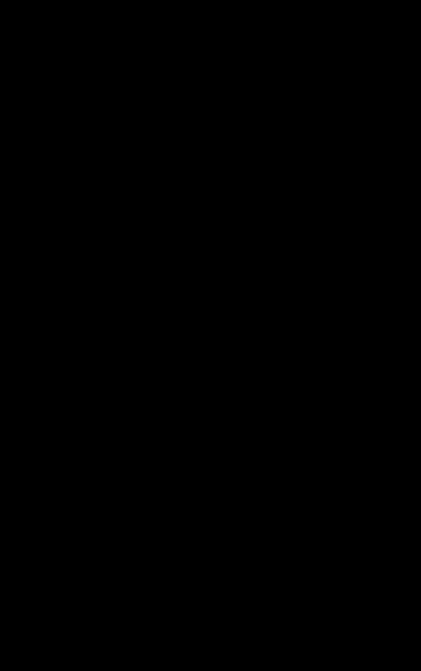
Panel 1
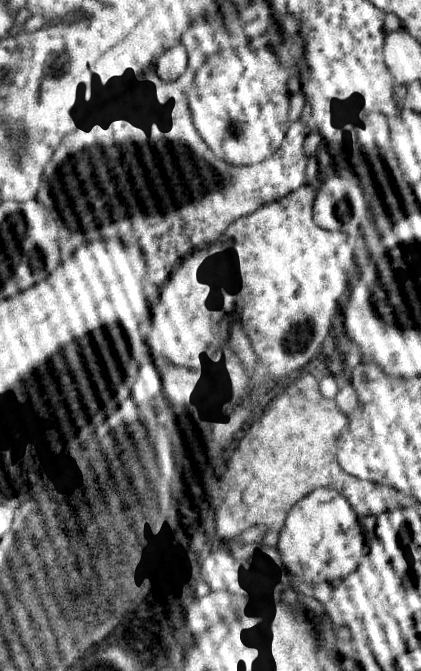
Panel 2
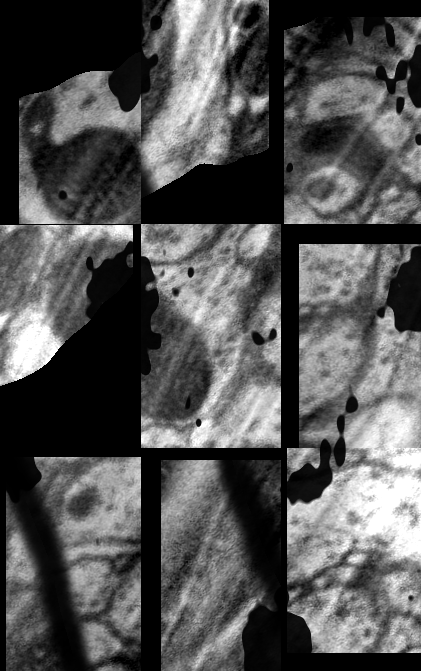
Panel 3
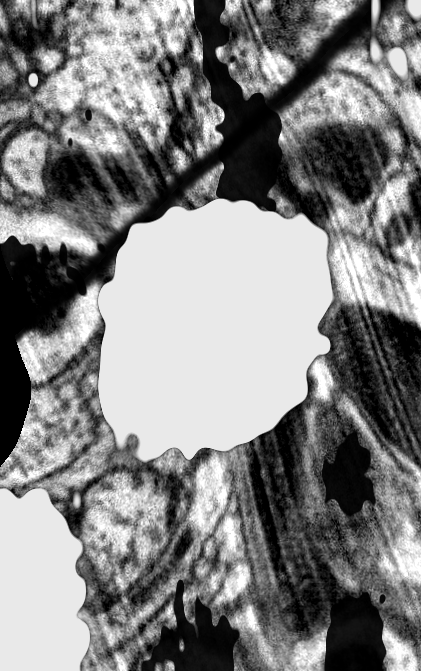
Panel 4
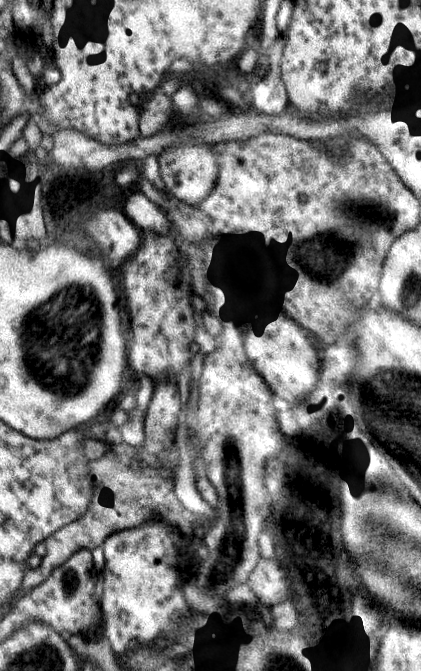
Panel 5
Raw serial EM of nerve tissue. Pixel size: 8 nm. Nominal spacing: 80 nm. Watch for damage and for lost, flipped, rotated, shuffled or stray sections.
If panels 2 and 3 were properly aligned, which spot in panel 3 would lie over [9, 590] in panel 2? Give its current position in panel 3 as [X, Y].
[206, 633]

